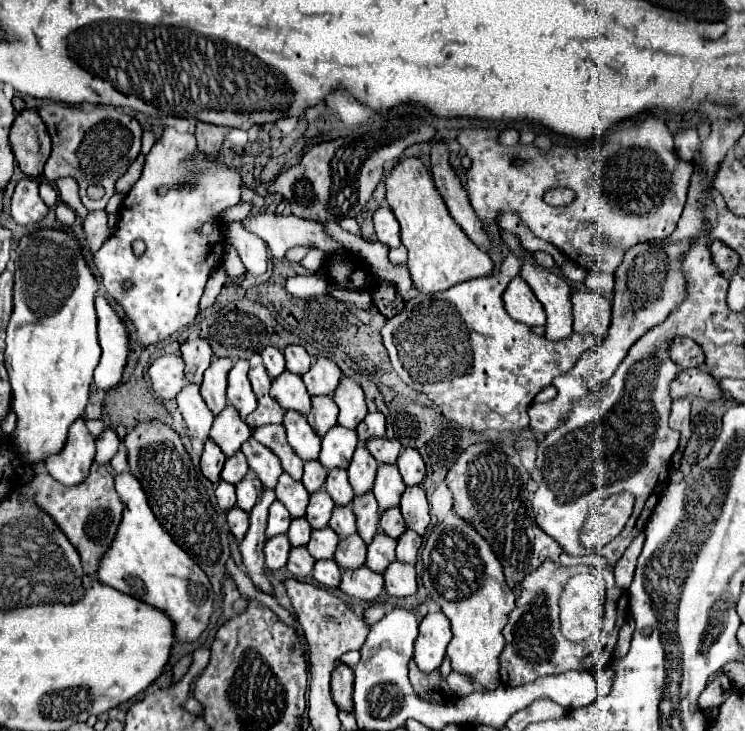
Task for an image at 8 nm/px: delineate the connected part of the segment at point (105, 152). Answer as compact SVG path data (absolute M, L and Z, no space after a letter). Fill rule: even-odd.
M46 103L40 107L40 117L44 119L48 133L52 137L52 155L46 161L44 177L48 181L56 181L60 177L74 177L80 185L80 199L88 211L104 209L108 199L114 195L116 181L126 173L130 163L140 153L140 139L142 139L142 127L140 123L118 111L108 109L102 105L64 105L64 103ZM90 183L102 185L106 189L106 195L100 201L92 201L86 195L86 187Z

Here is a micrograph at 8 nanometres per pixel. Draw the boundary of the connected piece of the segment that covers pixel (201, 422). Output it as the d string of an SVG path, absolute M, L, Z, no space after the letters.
M188 383L178 393L178 409L188 425L192 449L200 455L204 441L208 439L208 431L212 427L212 421L214 421L214 413L208 409L206 401L200 397L200 385Z

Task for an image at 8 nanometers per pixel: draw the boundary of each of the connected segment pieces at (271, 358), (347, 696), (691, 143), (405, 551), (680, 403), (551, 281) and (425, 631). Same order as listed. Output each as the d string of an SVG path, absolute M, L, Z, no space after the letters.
M266 347L266 349L262 351L262 359L264 359L264 367L268 369L268 375L270 375L272 379L278 377L278 375L286 369L286 365L284 365L284 355L282 355L282 351L276 349L276 347Z
M340 665L332 671L332 699L338 705L340 711L352 711L354 701L352 701L352 683L354 683L354 673L348 665Z
M694 127L678 129L678 133L674 135L674 145L676 145L678 155L680 155L684 161L690 161L690 163L692 163L696 151L700 149L700 139L698 139L696 129L694 129Z
M406 527L404 537L400 537L400 541L396 545L396 559L404 561L404 563L414 563L420 543L422 543L422 537L418 533L412 533L412 529Z
M680 397L672 401L672 413L670 413L670 427L680 431L680 445L686 445L690 439L690 397Z
M498 229L498 233L500 233L502 243L510 249L510 253L516 255L516 257L520 257L520 261L522 261L522 265L520 265L520 277L532 287L534 295L544 305L544 311L546 311L546 317L548 317L548 321L546 321L546 337L552 339L552 341L568 337L572 333L572 303L570 303L570 285L568 285L568 281L562 279L556 271L544 269L544 267L536 265L532 261L530 251L524 249L524 245L520 243L520 239L518 239L516 233L506 231L506 229Z
M440 611L428 613L418 631L420 633L414 643L414 661L422 671L434 671L440 667L446 655L446 645L452 639L450 621Z

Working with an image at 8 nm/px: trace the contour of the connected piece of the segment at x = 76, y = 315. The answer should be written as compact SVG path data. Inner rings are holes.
M40 227L32 235L22 237L16 247L14 263L14 309L6 331L6 369L12 383L12 411L18 415L18 423L10 441L24 461L40 463L44 457L58 453L64 447L68 427L82 417L88 403L92 371L102 353L98 345L94 307L98 279L86 263L80 241L68 229Z

